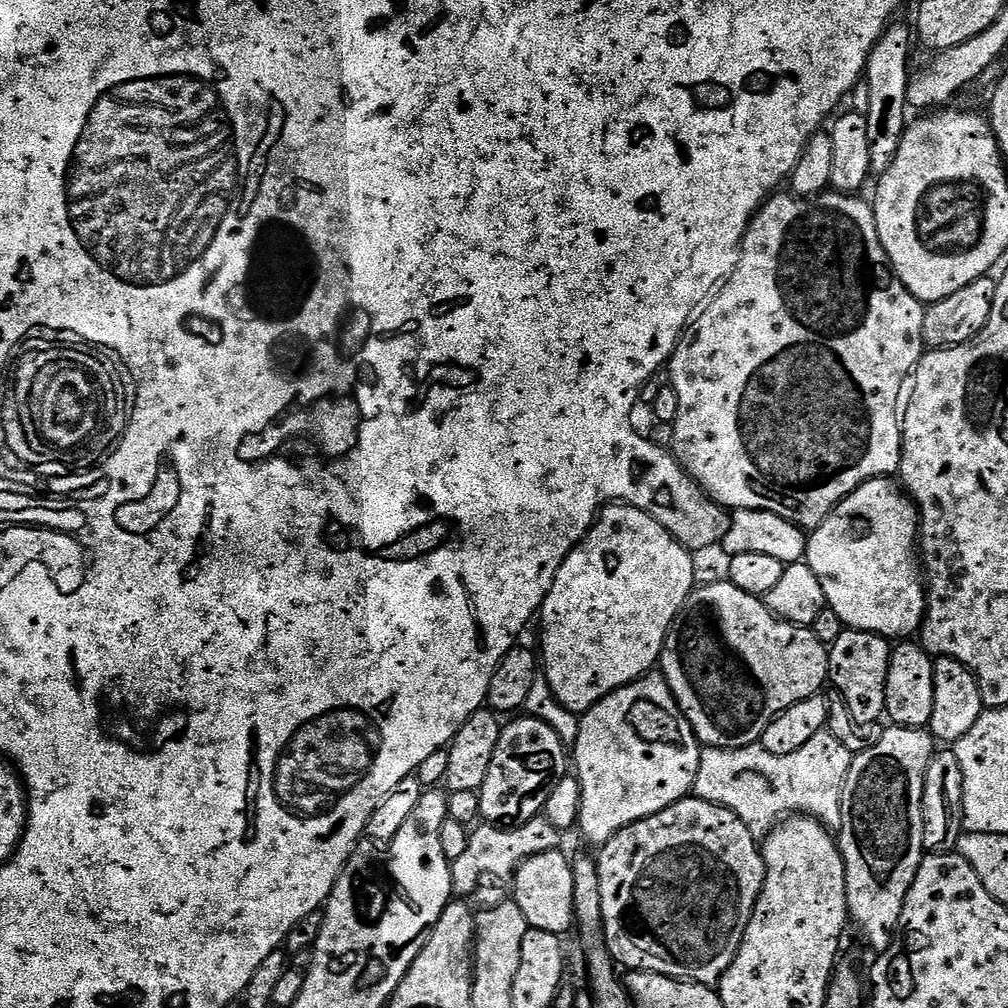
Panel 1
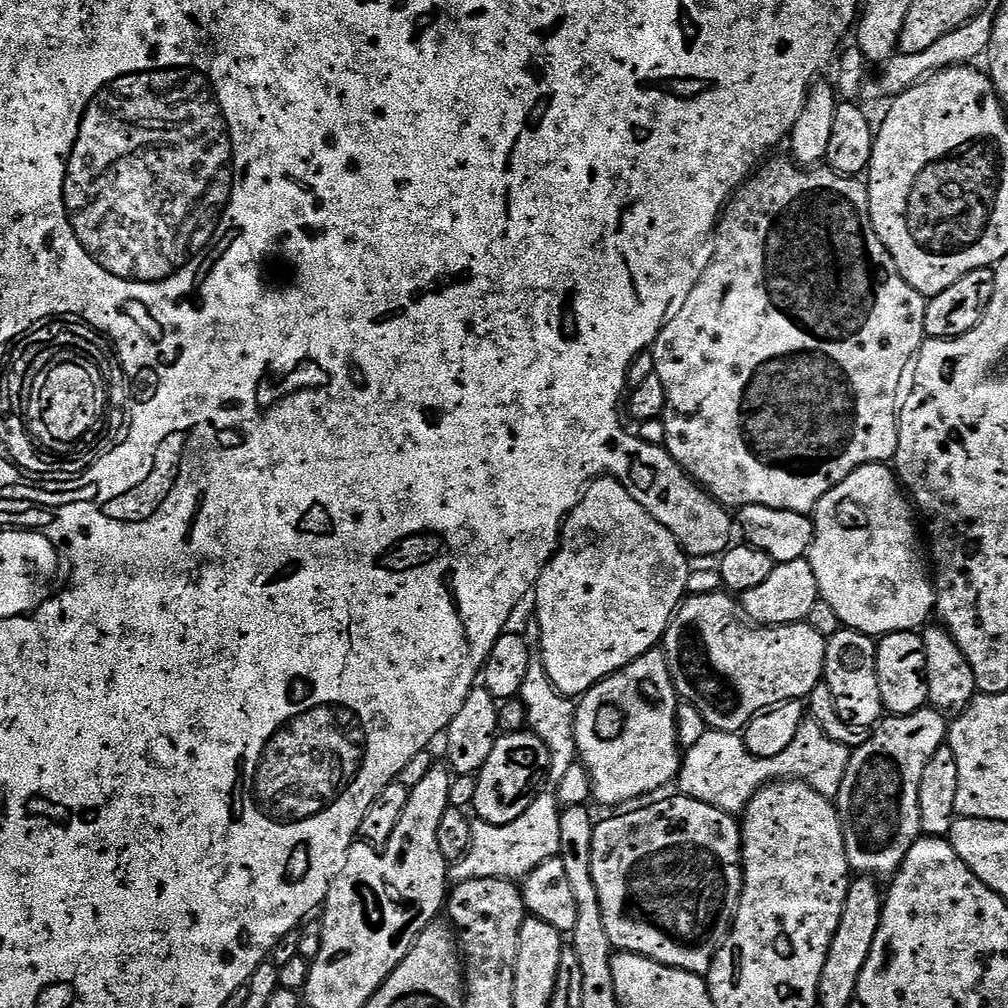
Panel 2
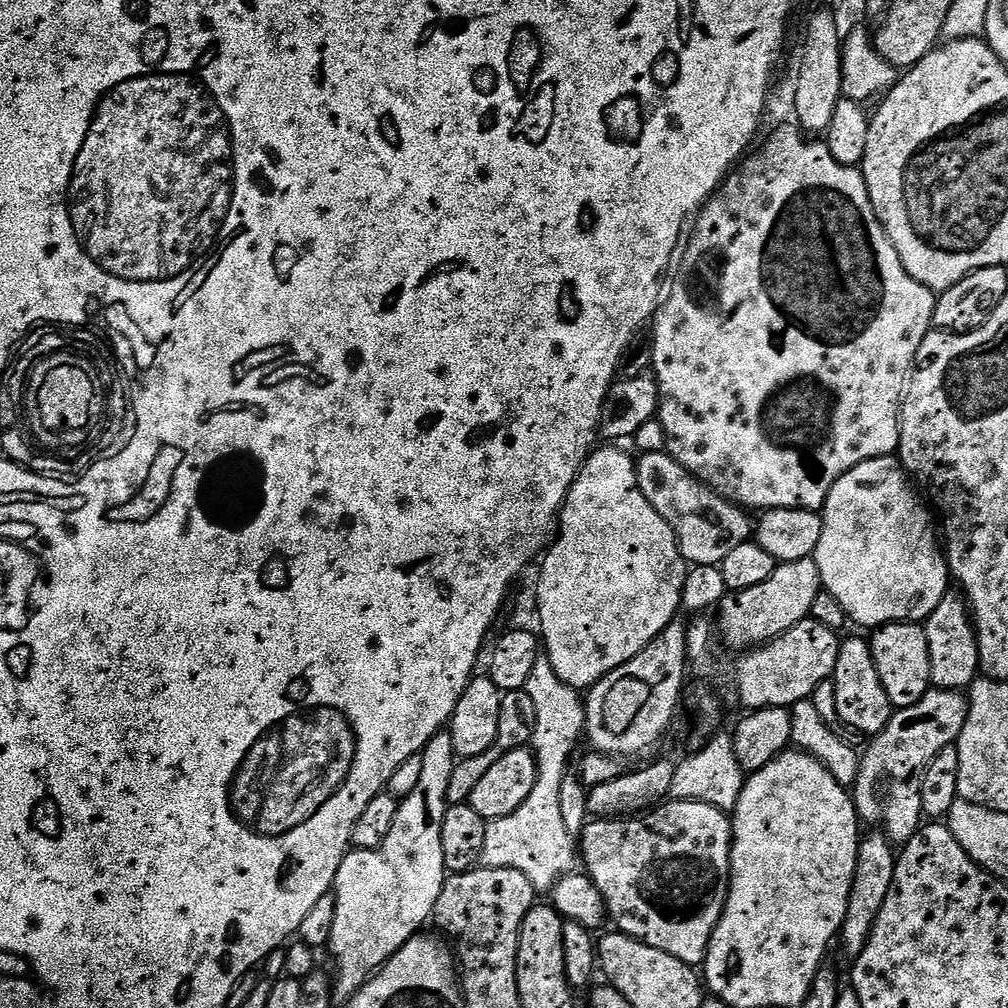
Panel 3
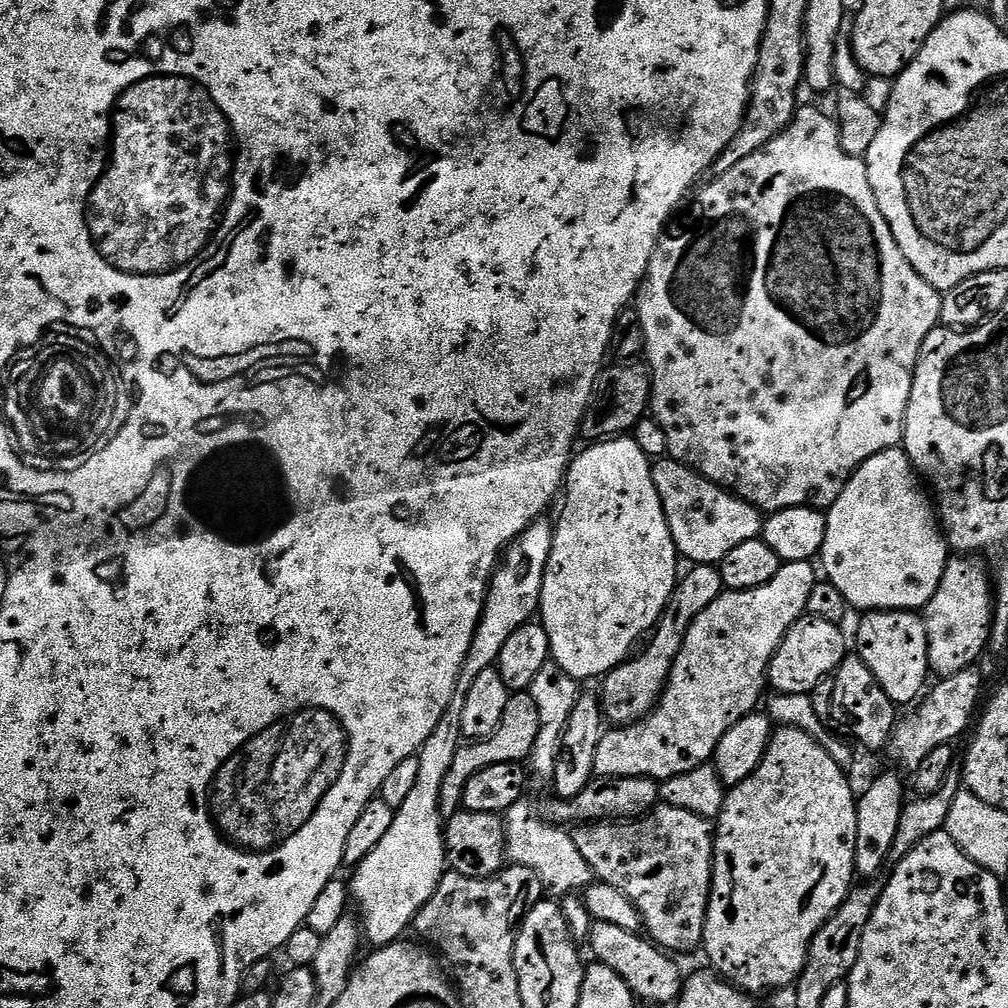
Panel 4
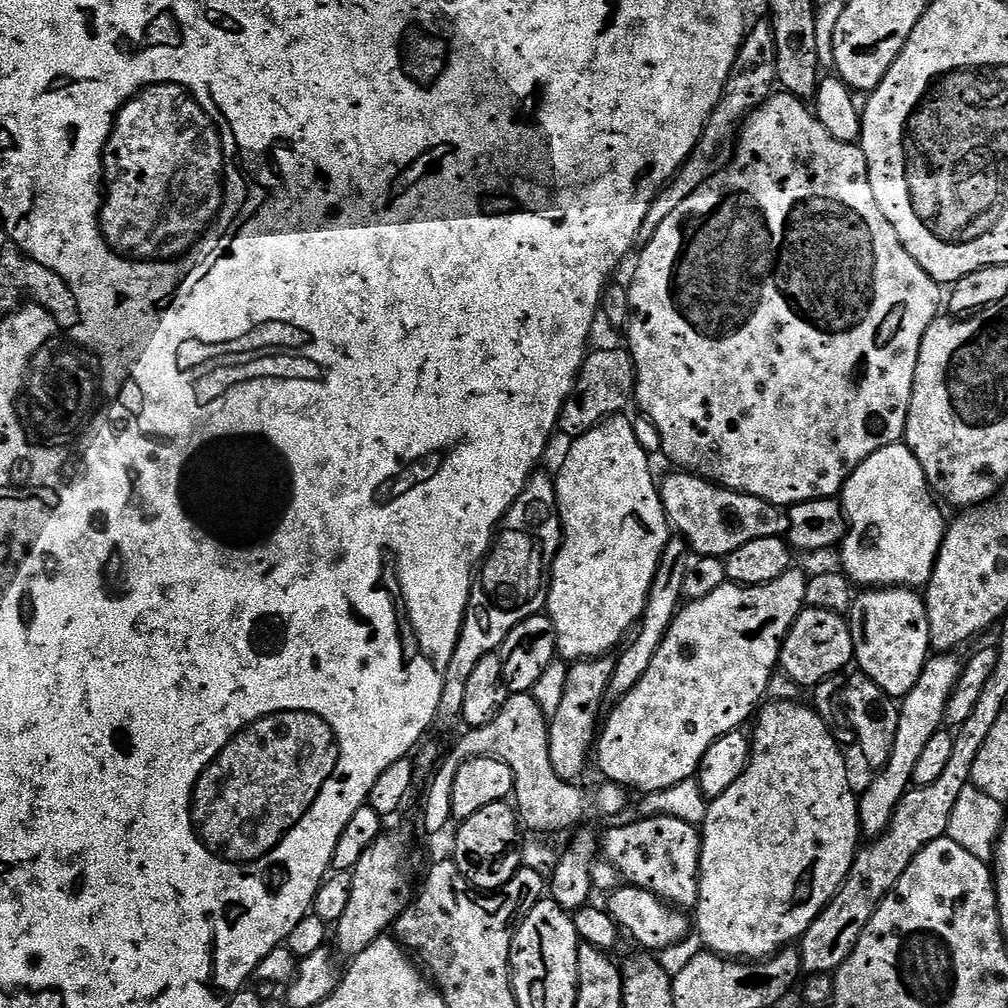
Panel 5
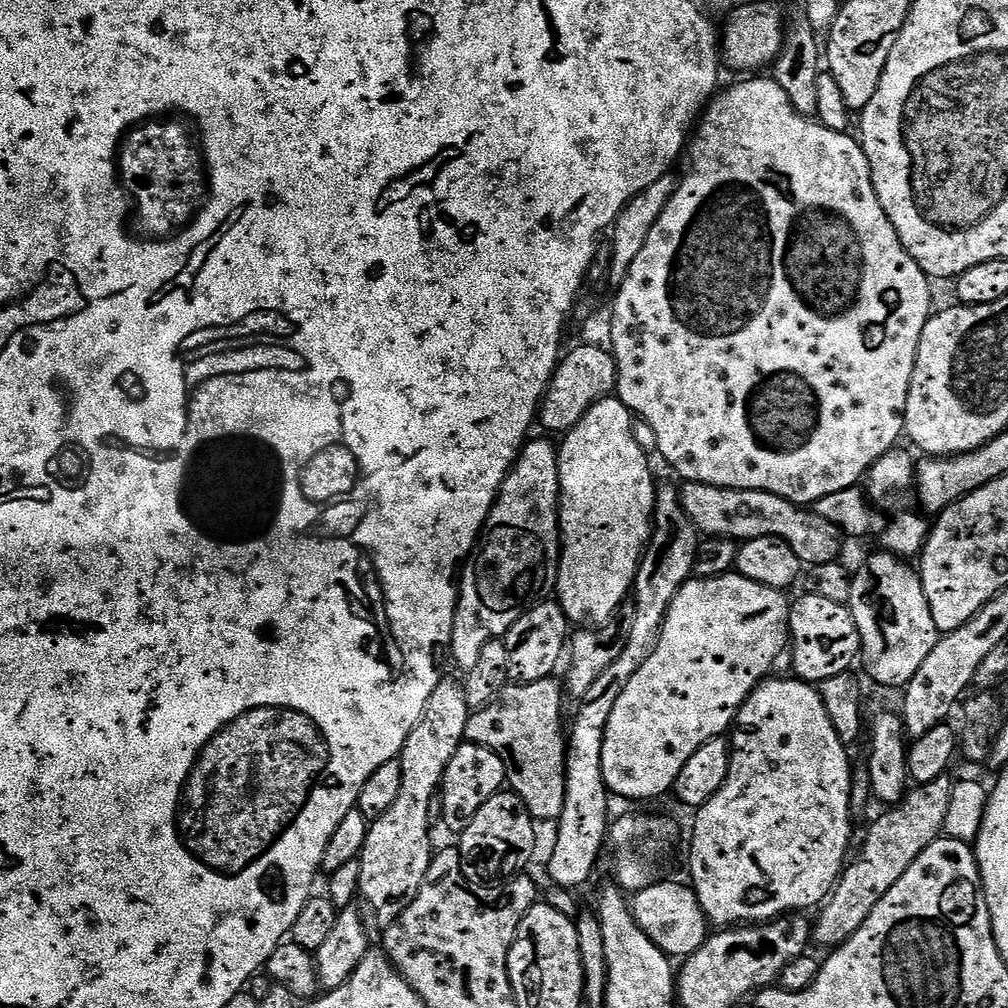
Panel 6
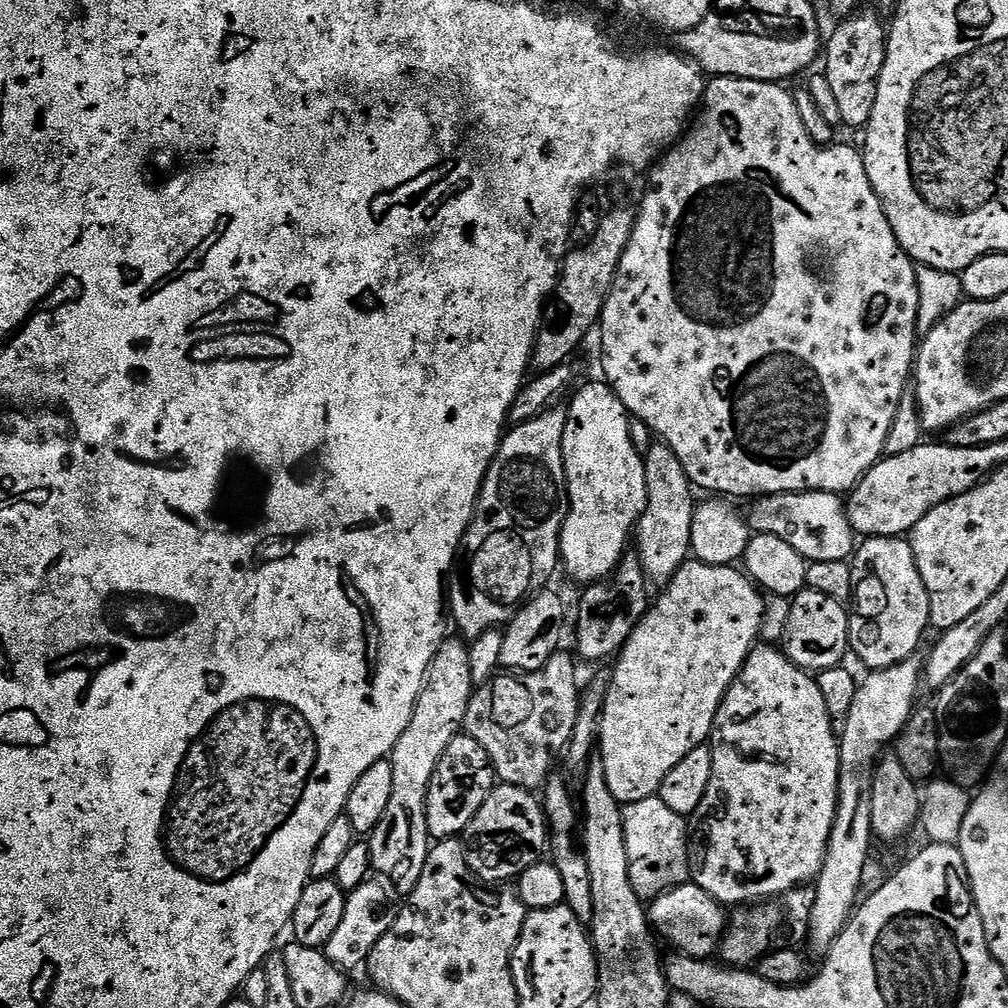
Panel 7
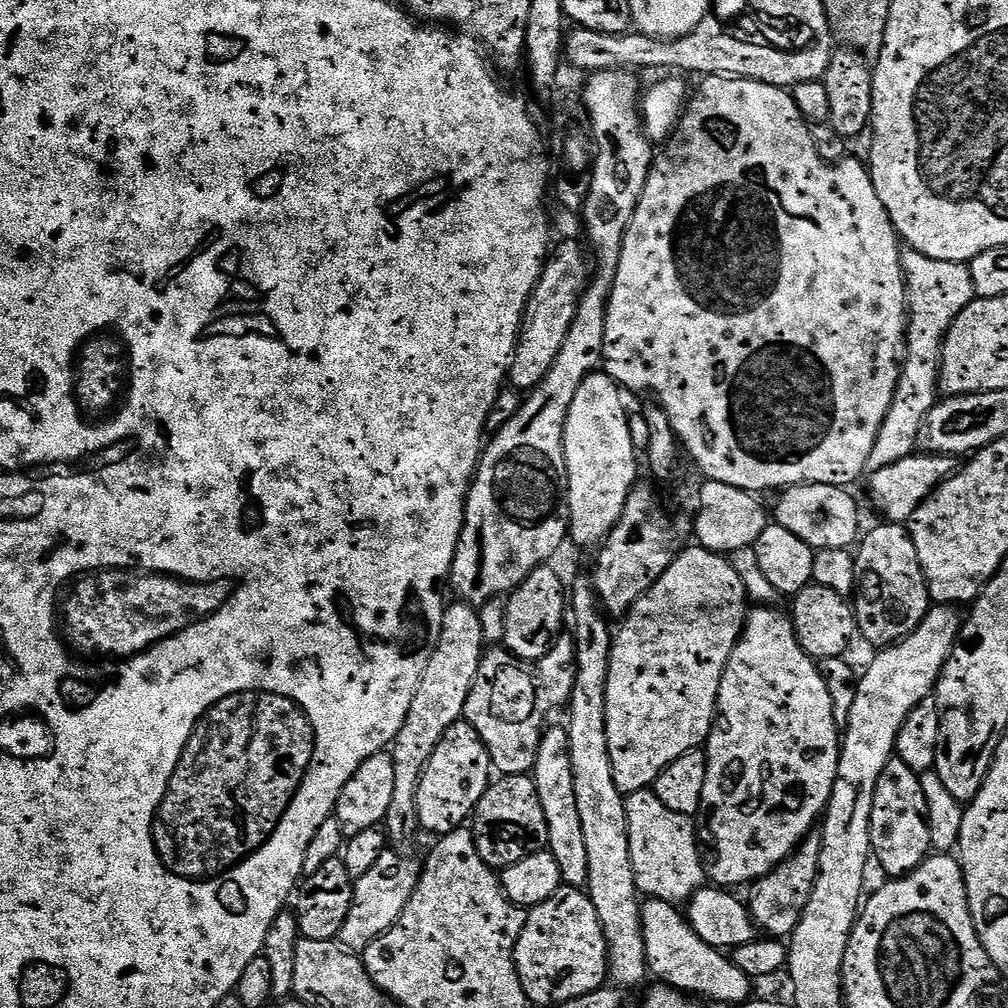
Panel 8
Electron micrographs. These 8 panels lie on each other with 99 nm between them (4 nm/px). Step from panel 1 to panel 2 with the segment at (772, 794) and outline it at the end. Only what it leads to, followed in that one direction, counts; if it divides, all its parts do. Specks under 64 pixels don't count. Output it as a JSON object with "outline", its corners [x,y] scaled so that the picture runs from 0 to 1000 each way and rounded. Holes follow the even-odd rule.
{"outline":[[[800,716],[792,724],[792,732],[788,732],[788,736],[784,736],[784,740],[780,740],[780,744],[772,748],[772,752],[749,755],[750,770],[726,770],[726,734],[728,730],[725,726],[698,724],[684,742],[682,739],[673,771],[674,789],[700,796],[717,806],[734,808],[760,776],[769,775],[771,772],[785,772],[797,774],[815,789],[829,792],[833,789],[839,764],[845,756],[845,746],[839,739],[823,732],[823,728],[819,728],[813,718]]]}

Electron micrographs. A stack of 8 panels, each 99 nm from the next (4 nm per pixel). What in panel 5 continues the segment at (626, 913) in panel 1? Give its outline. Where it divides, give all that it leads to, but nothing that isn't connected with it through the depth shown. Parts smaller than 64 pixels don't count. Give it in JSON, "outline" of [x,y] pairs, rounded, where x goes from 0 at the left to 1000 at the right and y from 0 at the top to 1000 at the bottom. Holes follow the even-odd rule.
{"outline":[[[631,812],[628,817],[607,821],[597,829],[597,849],[623,872],[620,874],[626,880],[648,885],[660,898],[687,903],[694,886],[694,826],[691,818],[677,815],[677,812]]]}

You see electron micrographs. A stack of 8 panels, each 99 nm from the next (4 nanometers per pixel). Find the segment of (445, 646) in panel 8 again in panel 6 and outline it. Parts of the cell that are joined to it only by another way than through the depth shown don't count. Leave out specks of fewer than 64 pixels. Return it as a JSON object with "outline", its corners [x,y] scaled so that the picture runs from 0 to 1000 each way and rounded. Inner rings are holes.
{"outline":[[[438,674],[437,680],[427,688],[419,712],[411,720],[407,732],[403,732],[397,745],[396,756],[399,760],[399,780],[395,792],[383,808],[368,814],[363,835],[355,850],[357,855],[356,892],[369,897],[373,909],[381,919],[394,913],[411,895],[423,863],[431,848],[429,841],[429,813],[425,805],[430,805],[437,779],[440,777],[442,760],[446,752],[462,734],[462,720],[466,703],[462,696],[459,678],[454,674]]]}

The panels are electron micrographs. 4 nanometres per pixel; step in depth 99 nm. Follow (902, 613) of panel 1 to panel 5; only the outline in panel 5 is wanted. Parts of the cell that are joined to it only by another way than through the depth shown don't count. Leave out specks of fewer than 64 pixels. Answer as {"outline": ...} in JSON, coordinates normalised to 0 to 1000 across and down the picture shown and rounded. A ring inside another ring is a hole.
{"outline":[[[900,439],[875,442],[875,446],[863,450],[859,458],[855,458],[842,470],[835,485],[839,527],[831,541],[831,549],[832,563],[837,570],[849,581],[916,584],[925,572],[938,527],[938,515],[933,509],[932,502],[930,493],[921,483],[915,460],[911,454],[907,454]]]}

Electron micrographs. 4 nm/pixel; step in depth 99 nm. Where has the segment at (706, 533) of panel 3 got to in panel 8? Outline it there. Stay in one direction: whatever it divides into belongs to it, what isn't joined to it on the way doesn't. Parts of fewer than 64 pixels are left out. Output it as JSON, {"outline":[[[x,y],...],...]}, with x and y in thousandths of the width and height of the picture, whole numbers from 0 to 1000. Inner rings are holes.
{"outline":[[[787,480],[785,484],[777,485],[773,489],[774,497],[770,500],[770,512],[768,508],[769,519],[780,522],[780,526],[784,526],[784,530],[796,534],[796,538],[800,538],[800,542],[804,542],[808,546],[844,545],[854,531],[853,504],[849,501],[848,494],[841,488],[844,487],[840,483],[831,480]]]}

